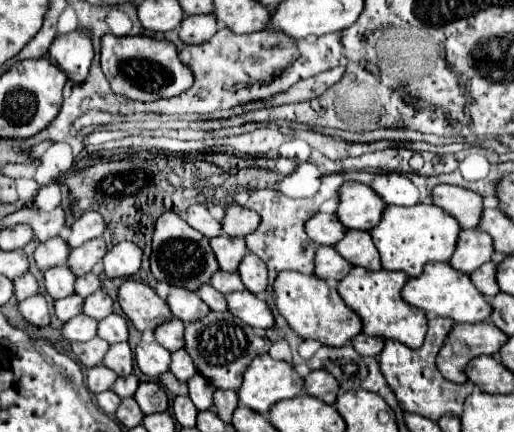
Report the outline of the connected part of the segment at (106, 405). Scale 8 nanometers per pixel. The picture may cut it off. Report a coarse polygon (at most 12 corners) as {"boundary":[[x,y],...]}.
{"boundary":[[115,392],[97,394],[97,404],[105,414],[113,414],[121,398]]}

